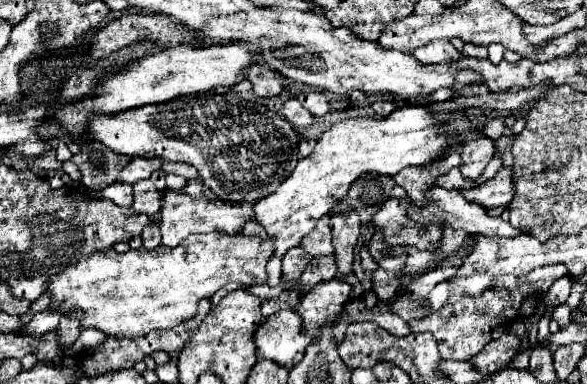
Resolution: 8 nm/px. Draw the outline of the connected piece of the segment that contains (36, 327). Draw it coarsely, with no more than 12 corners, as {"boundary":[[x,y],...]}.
{"boundary":[[46,310],[35,313],[27,323],[29,335],[41,337],[57,329],[61,313]]}

